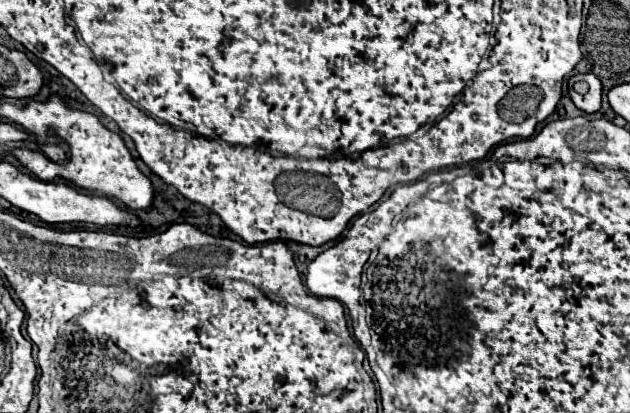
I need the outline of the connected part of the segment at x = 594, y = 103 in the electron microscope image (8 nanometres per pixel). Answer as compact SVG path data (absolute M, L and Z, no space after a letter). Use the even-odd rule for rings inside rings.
M576 74L576 76L570 78L568 84L570 84L570 98L572 98L572 102L574 102L580 110L584 110L584 112L588 112L588 114L600 110L600 106L602 106L602 82L600 82L598 76L594 76L594 74ZM578 80L588 82L590 90L588 90L586 94L578 94L578 92L572 88L574 82L578 82Z

